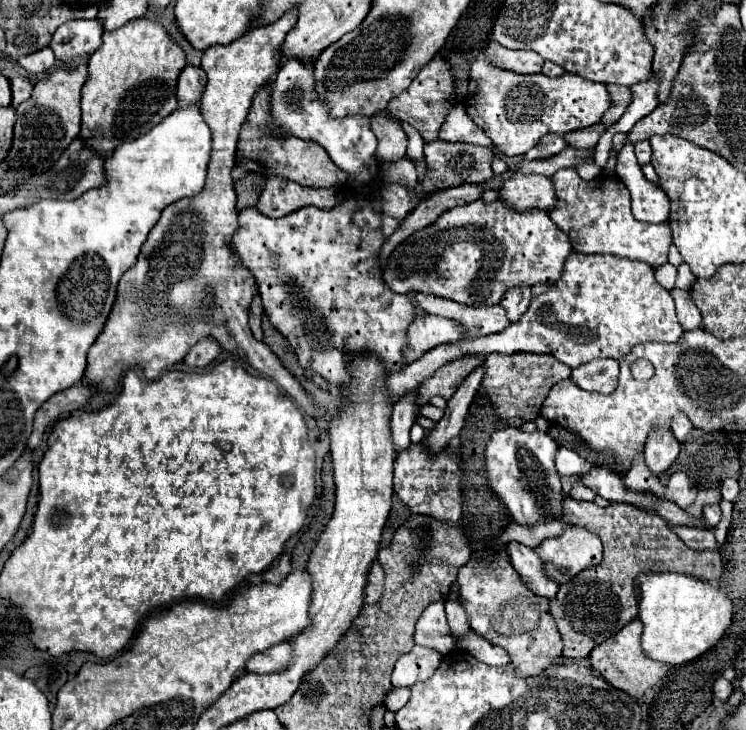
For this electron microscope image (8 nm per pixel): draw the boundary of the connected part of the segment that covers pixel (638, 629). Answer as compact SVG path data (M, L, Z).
M636 617L634 621L630 621L630 625L624 625L614 637L606 639L598 647L594 647L594 651L590 653L592 669L598 671L612 687L622 689L622 691L630 693L632 697L642 697L646 689L654 687L668 673L666 663L646 657L646 653L640 645L640 635L642 635L642 621Z

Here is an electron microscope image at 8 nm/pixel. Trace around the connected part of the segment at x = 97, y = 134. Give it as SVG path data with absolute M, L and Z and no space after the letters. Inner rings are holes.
M140 17L114 31L104 31L102 47L88 59L88 79L82 87L80 137L90 143L90 149L110 157L120 143L150 131L178 109L176 81L184 65L186 55L182 47L158 21Z

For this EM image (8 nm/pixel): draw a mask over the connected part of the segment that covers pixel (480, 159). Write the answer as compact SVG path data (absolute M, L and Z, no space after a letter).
M436 139L436 141L424 143L424 153L426 153L428 175L424 177L422 183L418 183L420 195L426 195L428 191L434 191L434 189L462 185L462 183L482 185L494 177L494 171L492 171L494 151L492 149L486 149L480 145L470 145L470 143L450 143L450 141Z

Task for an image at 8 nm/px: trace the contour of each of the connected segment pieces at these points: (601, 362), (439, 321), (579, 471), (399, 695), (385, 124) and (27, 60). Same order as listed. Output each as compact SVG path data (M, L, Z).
M594 359L590 363L584 363L572 369L570 377L584 391L612 393L618 383L618 361L616 359Z
M418 315L408 331L406 361L416 361L428 349L434 349L444 343L460 341L466 335L466 329L454 319L440 315Z
M560 447L556 455L556 469L560 475L584 475L588 469L592 469L592 465L572 449Z
M392 689L388 695L386 695L386 707L390 709L390 711L398 711L398 709L402 709L404 705L406 705L406 701L408 701L408 697L410 697L410 689Z
M382 115L372 117L372 131L378 139L376 157L380 163L394 163L406 155L406 133L394 119L386 119Z
M46 47L46 49L40 49L40 51L28 55L28 57L20 57L18 63L20 63L26 71L30 71L30 73L44 73L44 71L48 71L50 67L54 67L56 57L54 57L52 49Z

